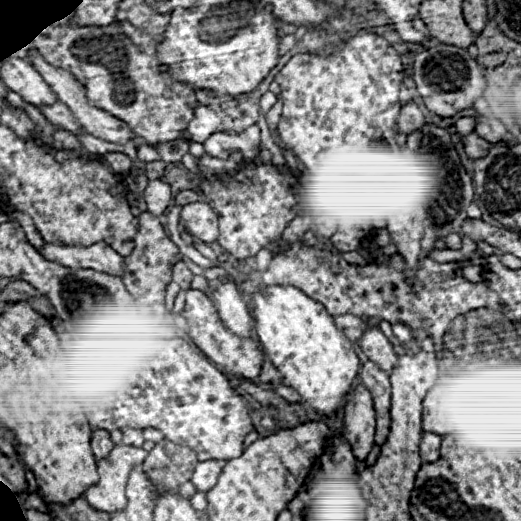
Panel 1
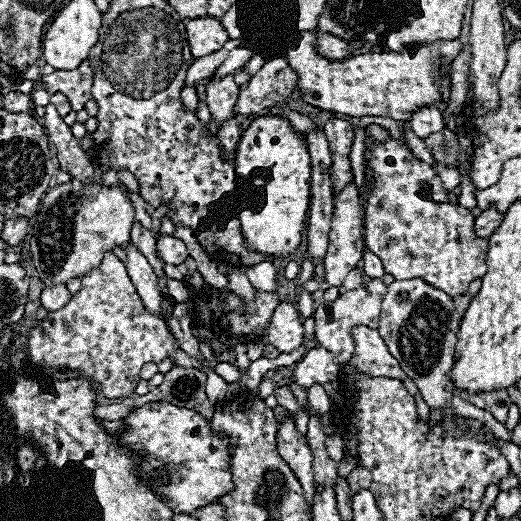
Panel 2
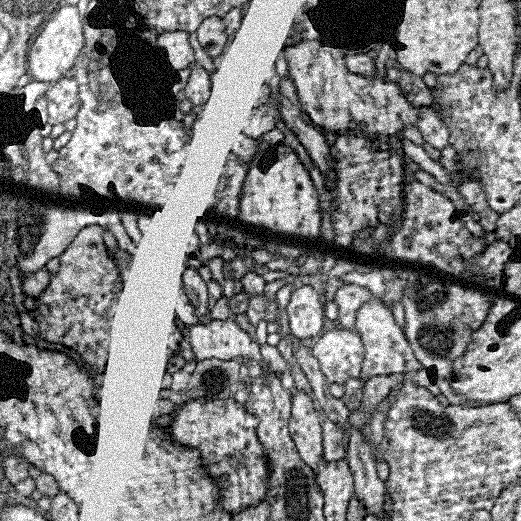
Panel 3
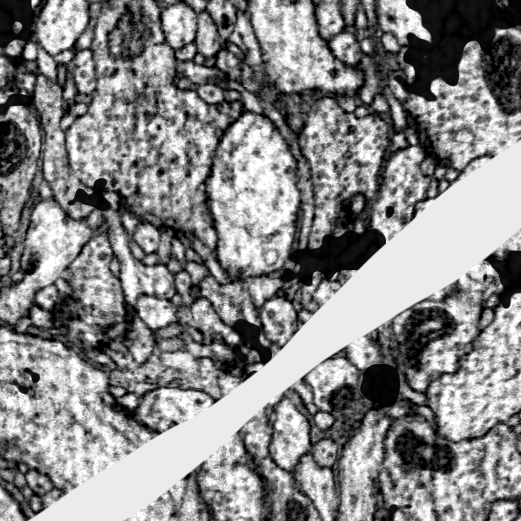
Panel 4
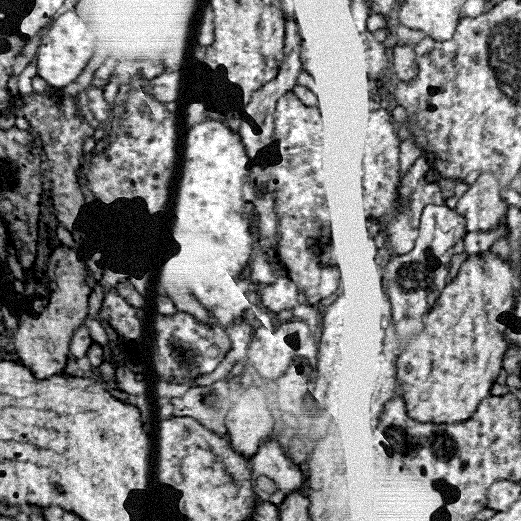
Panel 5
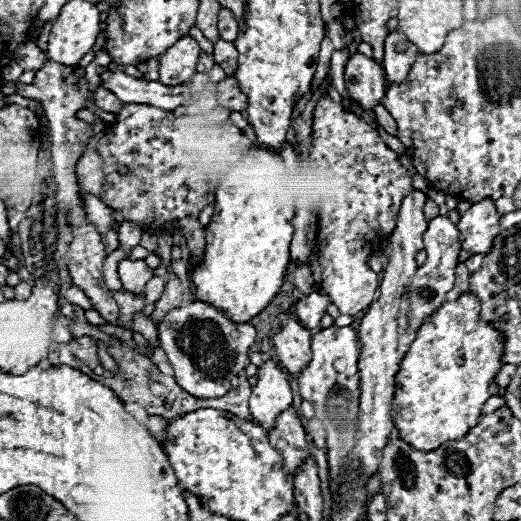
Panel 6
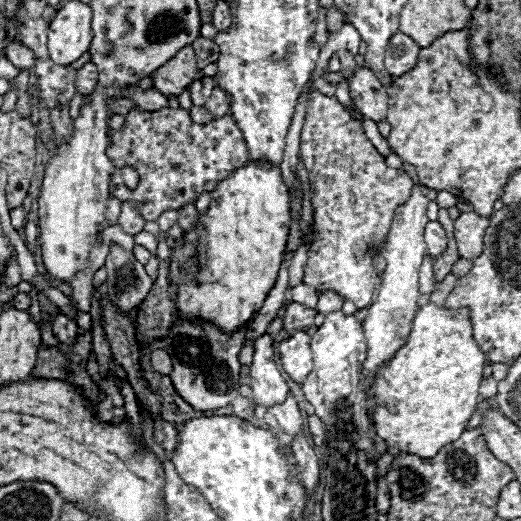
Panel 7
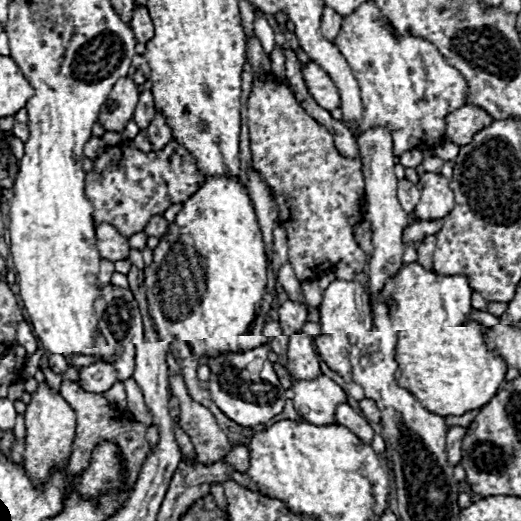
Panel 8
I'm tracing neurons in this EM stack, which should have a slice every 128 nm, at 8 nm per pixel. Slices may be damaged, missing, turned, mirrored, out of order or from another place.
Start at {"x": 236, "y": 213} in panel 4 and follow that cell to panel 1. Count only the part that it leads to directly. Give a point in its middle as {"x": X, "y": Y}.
{"x": 300, "y": 338}

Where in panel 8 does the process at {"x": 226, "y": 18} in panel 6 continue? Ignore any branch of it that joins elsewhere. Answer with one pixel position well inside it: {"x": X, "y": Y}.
{"x": 143, "y": 24}

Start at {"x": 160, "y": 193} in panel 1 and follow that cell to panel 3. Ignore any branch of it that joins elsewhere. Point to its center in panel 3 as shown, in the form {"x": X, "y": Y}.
{"x": 340, "y": 354}

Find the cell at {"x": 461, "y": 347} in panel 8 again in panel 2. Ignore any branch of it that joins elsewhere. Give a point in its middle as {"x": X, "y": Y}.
{"x": 499, "y": 342}

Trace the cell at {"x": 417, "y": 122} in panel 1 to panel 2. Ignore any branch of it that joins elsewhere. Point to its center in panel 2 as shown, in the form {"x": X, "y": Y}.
{"x": 54, "y": 299}

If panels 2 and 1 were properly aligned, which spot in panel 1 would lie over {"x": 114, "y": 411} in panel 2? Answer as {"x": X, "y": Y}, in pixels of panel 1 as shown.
{"x": 283, "y": 52}

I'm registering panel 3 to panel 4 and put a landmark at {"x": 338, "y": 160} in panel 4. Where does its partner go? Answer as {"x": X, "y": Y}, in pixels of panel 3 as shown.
{"x": 360, "y": 196}

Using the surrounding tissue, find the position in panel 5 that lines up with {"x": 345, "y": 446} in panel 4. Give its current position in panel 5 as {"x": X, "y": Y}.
{"x": 319, "y": 448}

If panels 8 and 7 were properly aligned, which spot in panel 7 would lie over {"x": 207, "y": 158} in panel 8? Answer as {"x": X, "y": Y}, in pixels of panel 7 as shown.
{"x": 247, "y": 150}

